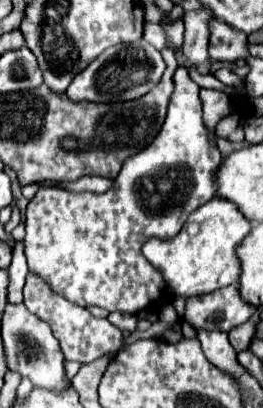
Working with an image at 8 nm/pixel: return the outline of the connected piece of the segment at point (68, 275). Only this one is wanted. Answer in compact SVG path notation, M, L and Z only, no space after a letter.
M179 65L173 75L175 91L171 95L167 119L155 137L155 141L129 157L119 175L113 181L113 187L107 193L73 193L57 187L41 187L27 205L27 235L25 235L25 255L29 271L39 275L49 289L67 301L89 307L97 305L121 313L137 313L141 309L155 307L165 299L165 281L157 269L143 257L141 245L149 237L169 239L175 237L189 213L215 197L215 171L221 163L221 153L217 147L211 147L207 141L207 131L201 119L201 99L199 85L191 81L189 67Z

